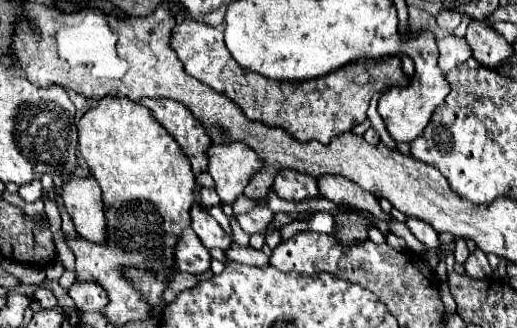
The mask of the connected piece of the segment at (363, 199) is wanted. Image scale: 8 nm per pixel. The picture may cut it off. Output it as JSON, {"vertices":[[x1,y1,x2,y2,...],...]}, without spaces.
{"vertices":[[322,177,320,179,320,193,322,193,322,197,330,199,336,205,370,211,376,217,380,217,382,221,390,219,388,213,382,213,378,199,372,193,356,187,352,181,344,179,344,177]]}

